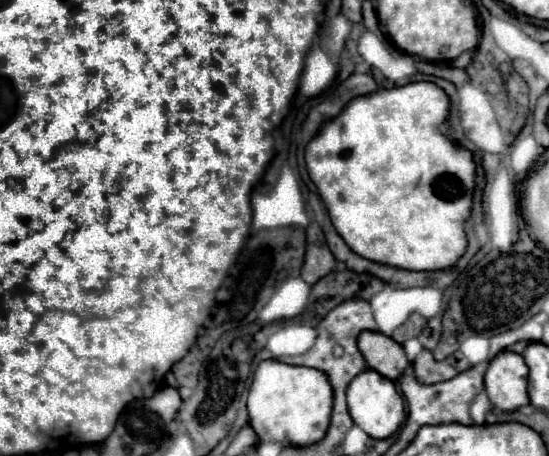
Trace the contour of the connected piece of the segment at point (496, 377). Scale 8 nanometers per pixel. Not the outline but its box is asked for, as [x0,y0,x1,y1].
[485,352,529,412]

